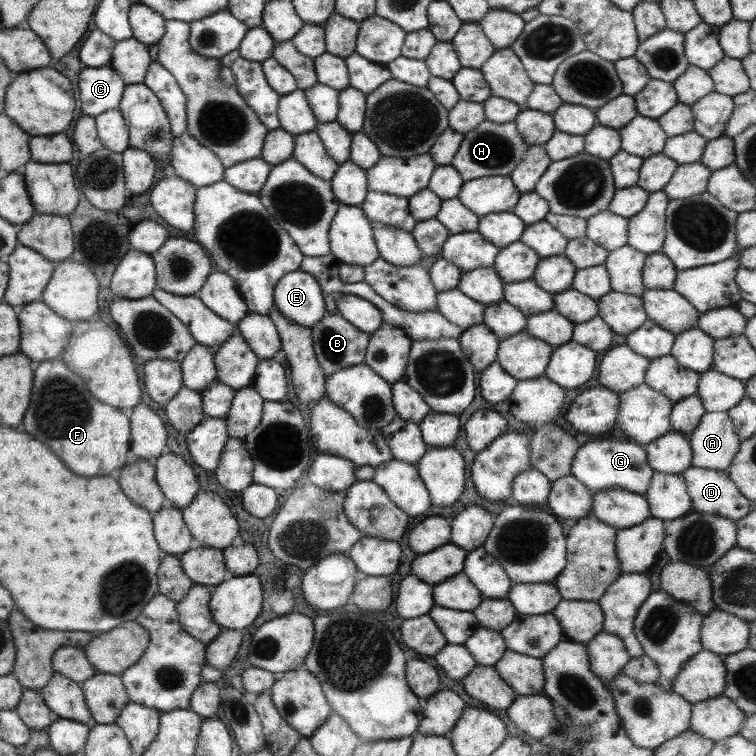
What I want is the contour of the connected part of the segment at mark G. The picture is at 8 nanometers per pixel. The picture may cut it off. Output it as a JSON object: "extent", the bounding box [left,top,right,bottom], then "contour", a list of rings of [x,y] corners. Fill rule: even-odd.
{"extent":[570,438,653,495],"contour":[[[616,438],[588,441],[575,451],[570,468],[574,476],[585,488],[593,494],[605,489],[623,489],[644,495],[651,481],[653,470],[647,464],[645,449],[631,440],[619,441]]]}

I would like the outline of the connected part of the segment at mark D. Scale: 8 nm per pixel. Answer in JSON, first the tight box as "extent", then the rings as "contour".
{"extent":[681,465,751,521],"contour":[[[691,465],[681,475],[691,501],[691,510],[714,514],[732,521],[749,513],[751,501],[737,490],[726,471]]]}

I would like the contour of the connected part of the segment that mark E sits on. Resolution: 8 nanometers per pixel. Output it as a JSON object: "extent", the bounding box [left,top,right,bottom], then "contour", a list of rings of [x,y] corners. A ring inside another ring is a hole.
{"extent":[272,269,327,330],"contour":[[[299,269],[281,276],[272,295],[274,306],[285,319],[308,330],[327,314],[324,297],[316,279]]]}

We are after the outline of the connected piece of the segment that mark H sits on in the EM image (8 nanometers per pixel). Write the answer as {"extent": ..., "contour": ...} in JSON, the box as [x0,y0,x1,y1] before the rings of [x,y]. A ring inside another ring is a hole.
{"extent":[449,119,528,181],"contour":[[[483,119],[473,130],[463,135],[463,140],[449,165],[457,170],[462,181],[481,177],[508,176],[521,162],[528,147],[517,133],[514,121],[493,123]]]}

